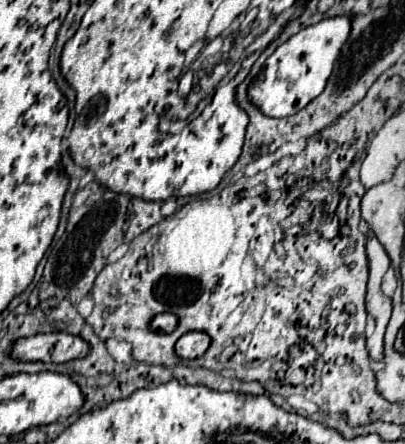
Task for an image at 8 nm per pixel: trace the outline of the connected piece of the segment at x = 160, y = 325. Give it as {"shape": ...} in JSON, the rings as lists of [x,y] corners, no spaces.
{"shape":[[[160,313],[152,319],[152,329],[158,333],[172,333],[178,327],[178,317],[174,313]]]}

